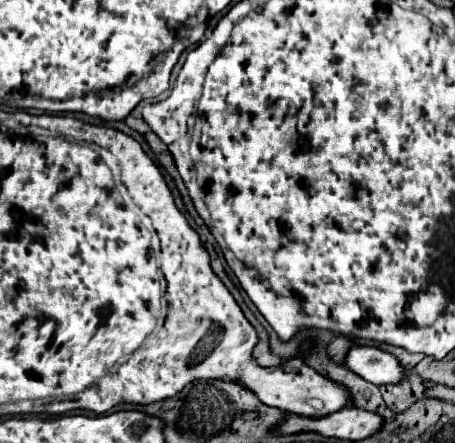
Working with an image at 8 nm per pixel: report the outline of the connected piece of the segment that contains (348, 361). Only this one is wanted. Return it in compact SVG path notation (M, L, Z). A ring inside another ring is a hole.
M350 346L342 364L356 372L362 380L378 386L398 384L404 378L404 368L398 364L398 360L390 352L374 346Z

